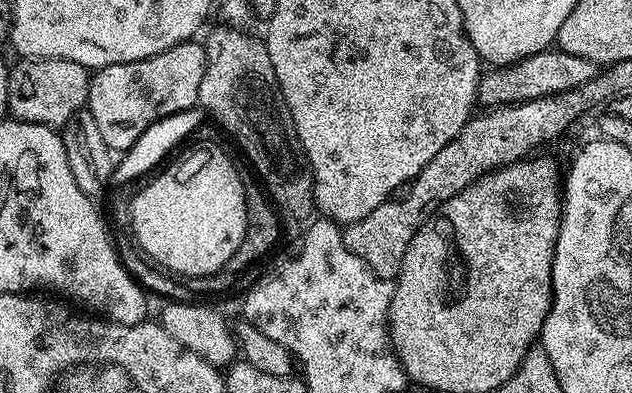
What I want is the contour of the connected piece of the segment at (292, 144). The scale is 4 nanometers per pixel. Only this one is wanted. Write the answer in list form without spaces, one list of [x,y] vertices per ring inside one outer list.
[[[221,25],[204,39],[206,48],[206,72],[204,81],[200,81],[200,93],[197,106],[204,110],[210,119],[214,118],[232,138],[238,139],[244,154],[250,158],[252,166],[258,170],[261,186],[267,196],[283,212],[290,215],[306,215],[315,210],[314,175],[310,171],[310,162],[306,159],[304,149],[300,145],[300,137],[294,128],[288,105],[282,96],[280,85],[276,81],[276,69],[272,69],[272,57],[268,57],[268,49],[261,38],[253,39],[245,35],[245,30]]]

